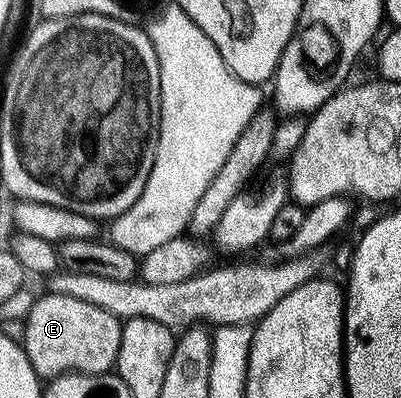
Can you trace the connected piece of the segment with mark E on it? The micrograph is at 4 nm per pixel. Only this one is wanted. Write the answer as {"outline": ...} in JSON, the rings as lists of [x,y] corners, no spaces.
{"outline":[[[41,293],[42,296],[28,310],[28,319],[24,322],[24,338],[22,345],[36,377],[41,380],[59,378],[62,374],[107,374],[116,365],[118,344],[122,340],[121,319],[110,312],[102,312],[102,308],[94,308],[94,304],[86,304],[86,300],[74,300],[74,296]]]}

